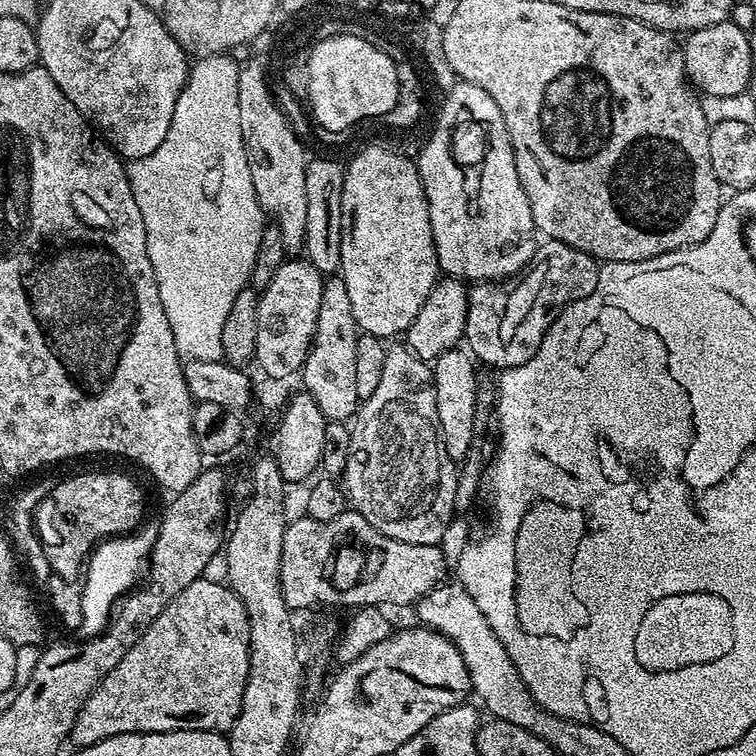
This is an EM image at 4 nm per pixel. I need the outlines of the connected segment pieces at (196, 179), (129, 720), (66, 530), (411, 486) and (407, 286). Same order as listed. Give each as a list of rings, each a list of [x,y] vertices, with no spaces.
[[[228,54],[201,56],[189,67],[188,80],[178,94],[178,102],[174,106],[174,118],[170,118],[170,130],[166,130],[166,138],[162,138],[162,146],[158,146],[154,154],[146,158],[138,158],[127,165],[130,190],[134,194],[134,202],[138,202],[138,210],[142,212],[142,222],[146,226],[146,250],[150,254],[150,266],[154,266],[158,294],[162,298],[162,306],[170,322],[170,330],[174,330],[176,349],[180,351],[181,357],[202,362],[214,362],[224,358],[222,326],[226,323],[226,314],[230,314],[230,306],[234,306],[234,298],[251,281],[254,258],[258,254],[258,242],[262,242],[262,234],[266,227],[266,217],[254,194],[254,182],[250,178],[250,166],[242,142],[242,122],[238,110],[238,78],[241,65],[235,64],[232,58]]]
[[[201,578],[190,582],[190,586],[182,590],[182,594],[173,598],[166,606],[166,610],[162,610],[162,614],[158,614],[158,618],[150,622],[146,634],[142,634],[142,638],[138,638],[138,642],[134,642],[130,650],[126,650],[122,662],[118,662],[118,666],[114,666],[114,670],[110,670],[110,674],[106,674],[102,683],[86,697],[84,705],[76,711],[76,721],[70,733],[71,743],[74,742],[73,745],[76,748],[97,744],[111,736],[134,734],[135,732],[219,732],[224,734],[231,728],[240,713],[242,694],[246,690],[246,678],[250,664],[250,622],[246,614],[246,606],[242,606],[238,594],[234,594],[227,583],[220,581],[219,584],[216,580],[208,579]]]
[[[84,472],[53,487],[34,513],[44,560],[57,577],[75,581],[93,549],[103,541],[128,534],[145,519],[144,492],[120,472]]]
[[[403,343],[391,345],[386,354],[386,367],[374,394],[366,398],[351,421],[352,437],[348,440],[348,457],[344,460],[342,487],[349,505],[373,530],[398,542],[440,544],[457,515],[454,506],[458,468],[449,461],[440,442],[440,423],[436,409],[436,387],[429,361],[419,360]]]
[[[372,144],[369,148],[362,149],[352,161],[347,161],[342,186],[342,258],[340,259],[339,275],[343,276],[346,282],[346,291],[350,293],[350,306],[354,310],[356,326],[361,333],[381,338],[396,336],[399,332],[401,335],[407,333],[414,318],[418,318],[418,310],[422,310],[422,302],[426,302],[426,294],[430,294],[441,271],[434,246],[434,234],[430,226],[430,210],[426,202],[424,184],[420,180],[420,169],[415,159],[407,160],[402,153],[395,152],[392,148],[379,148],[378,145]]]

